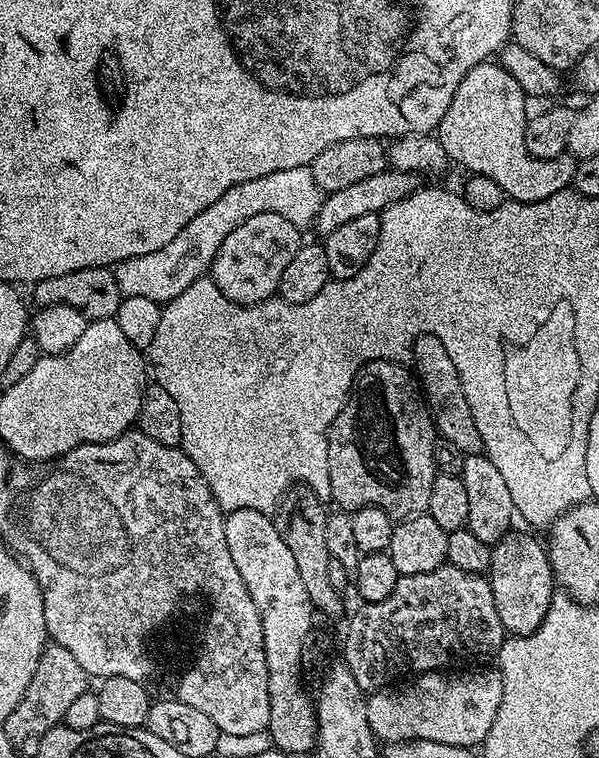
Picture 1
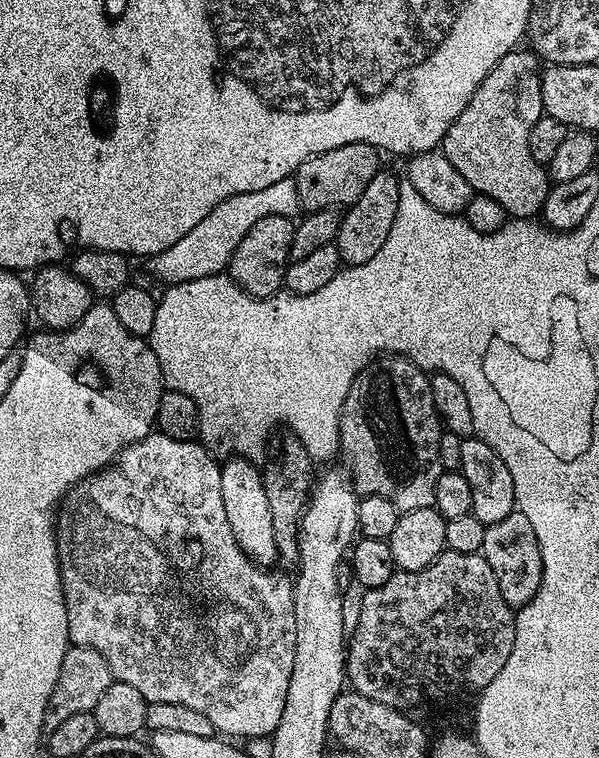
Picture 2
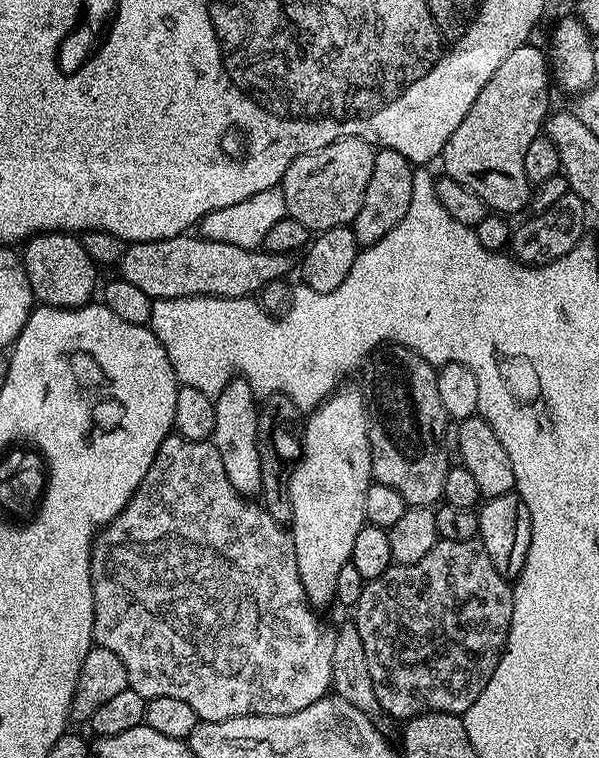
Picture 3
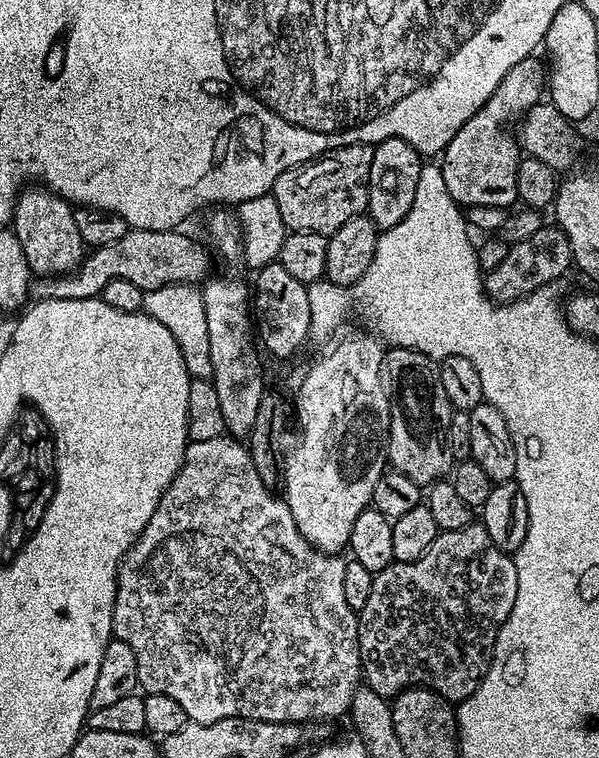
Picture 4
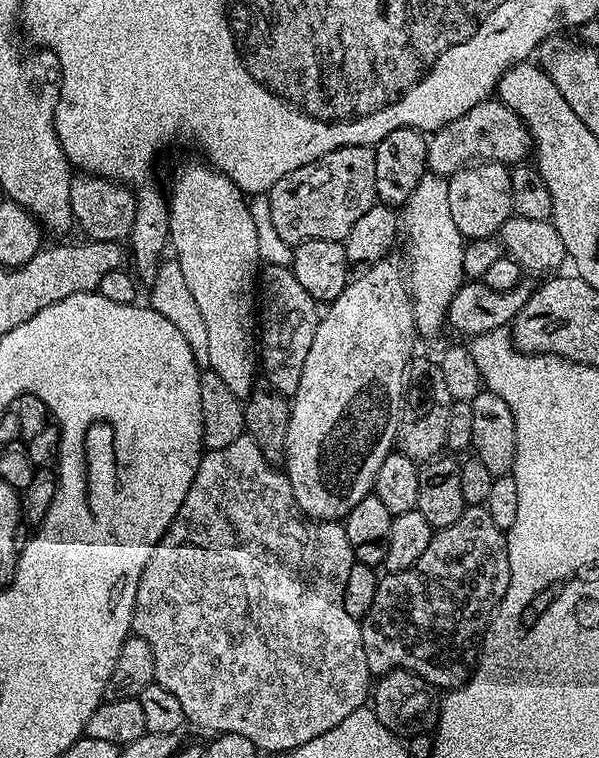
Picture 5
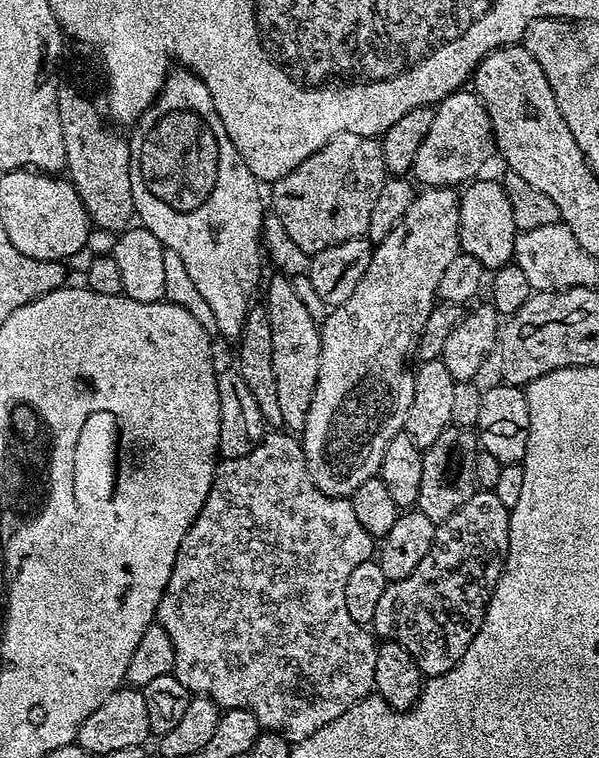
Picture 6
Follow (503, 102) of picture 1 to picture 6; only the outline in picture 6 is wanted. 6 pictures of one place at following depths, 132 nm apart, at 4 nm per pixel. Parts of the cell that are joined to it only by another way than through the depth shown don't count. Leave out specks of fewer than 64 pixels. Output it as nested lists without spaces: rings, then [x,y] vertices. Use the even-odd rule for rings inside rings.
[[[477,178],[463,185],[460,192],[460,251],[470,254],[470,258],[478,258],[485,270],[495,270],[513,263],[517,230],[503,183],[499,179],[484,179]]]

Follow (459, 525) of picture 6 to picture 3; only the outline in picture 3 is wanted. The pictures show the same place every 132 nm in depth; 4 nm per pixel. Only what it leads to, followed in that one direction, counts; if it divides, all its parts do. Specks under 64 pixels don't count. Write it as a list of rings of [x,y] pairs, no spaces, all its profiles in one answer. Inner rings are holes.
[[[439,539],[430,550],[430,554],[426,554],[426,558],[418,558],[418,562],[413,564],[393,563],[381,576],[367,581],[354,607],[354,623],[366,652],[366,663],[369,666],[370,677],[373,678],[374,693],[377,694],[377,701],[380,704],[379,711],[389,712],[394,719],[400,720],[399,722],[407,722],[413,716],[420,716],[424,712],[449,712],[460,716],[466,710],[470,710],[470,706],[478,702],[478,694],[486,690],[486,682],[490,682],[500,661],[500,655],[504,652],[504,643],[508,640],[508,631],[512,625],[512,590],[513,585],[505,580],[502,574],[498,574],[498,570],[494,570],[494,562],[490,562],[490,554],[486,554],[479,539],[466,542]]]

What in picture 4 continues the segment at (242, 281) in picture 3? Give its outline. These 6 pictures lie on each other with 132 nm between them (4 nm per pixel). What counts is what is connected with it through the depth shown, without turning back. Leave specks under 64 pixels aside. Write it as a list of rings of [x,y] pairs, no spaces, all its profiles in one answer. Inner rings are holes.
[[[134,228],[122,234],[118,242],[110,242],[110,246],[91,249],[72,272],[37,279],[34,292],[46,300],[95,300],[102,290],[106,290],[108,283],[114,282],[114,278],[126,278],[126,282],[134,282],[134,286],[143,292],[149,292],[171,284],[199,285],[209,279],[211,268],[212,260],[207,250],[198,241],[191,240],[184,230]]]

